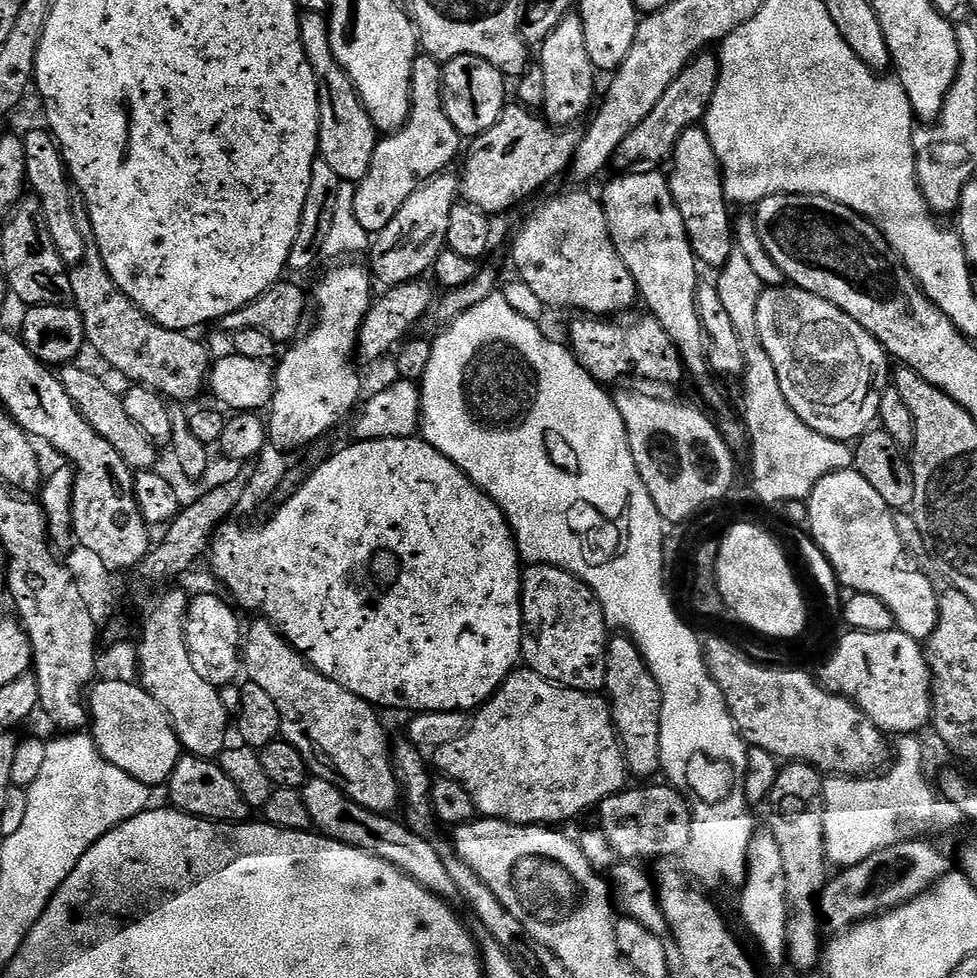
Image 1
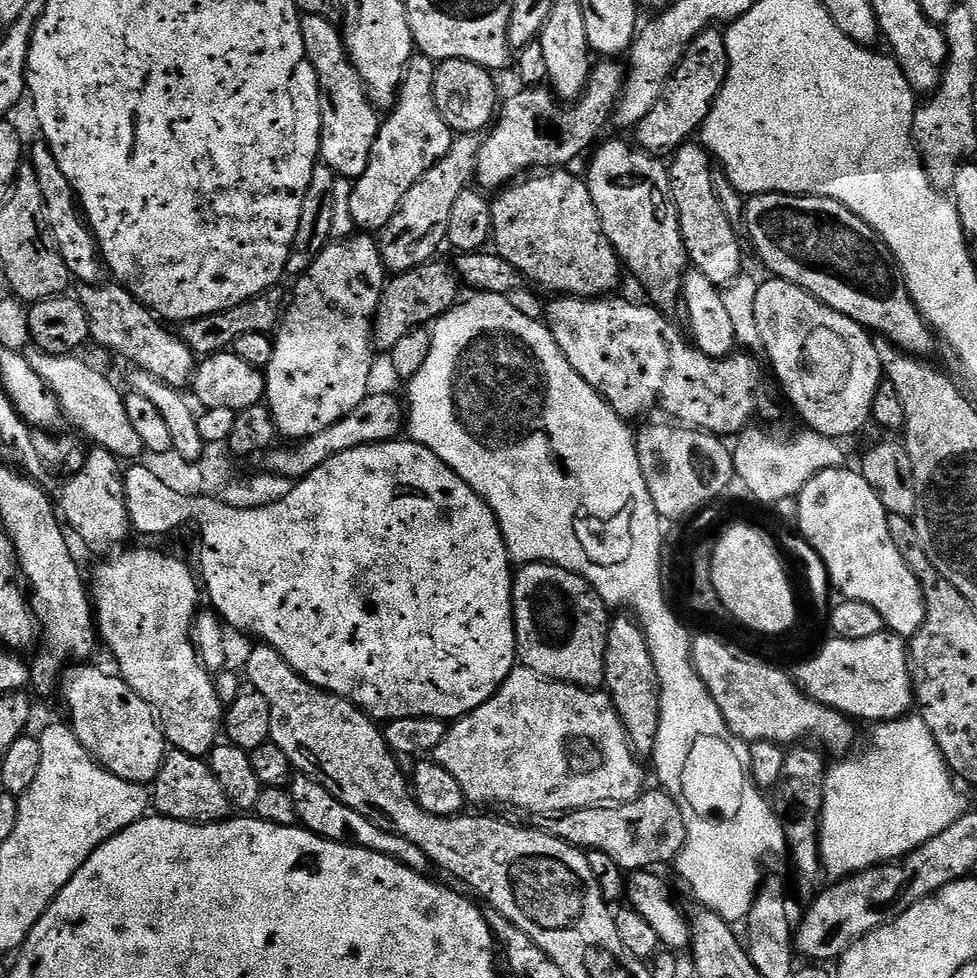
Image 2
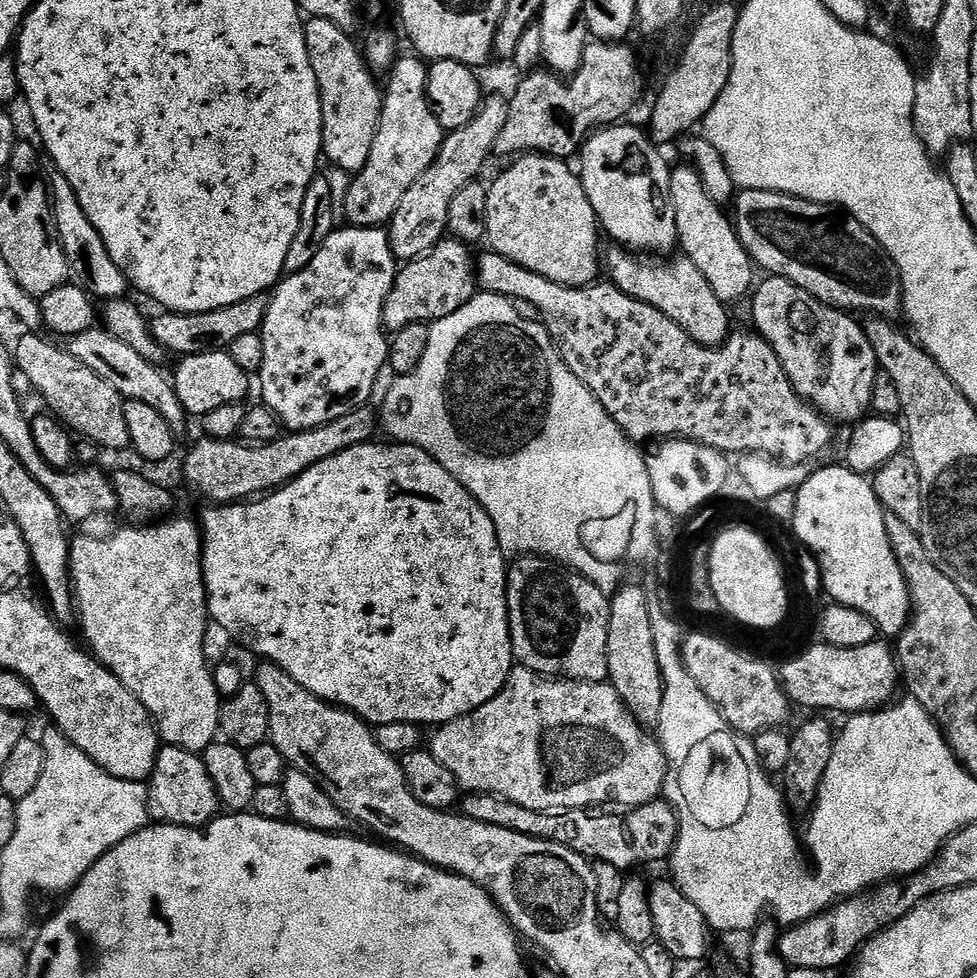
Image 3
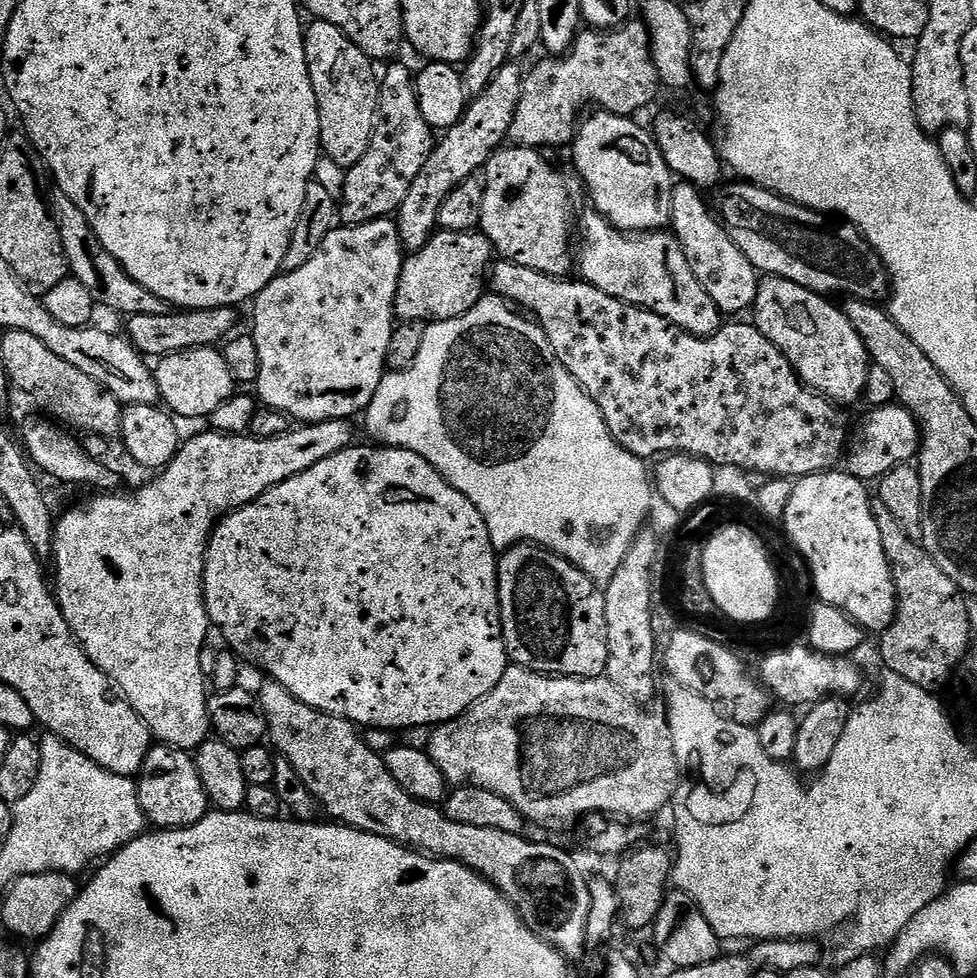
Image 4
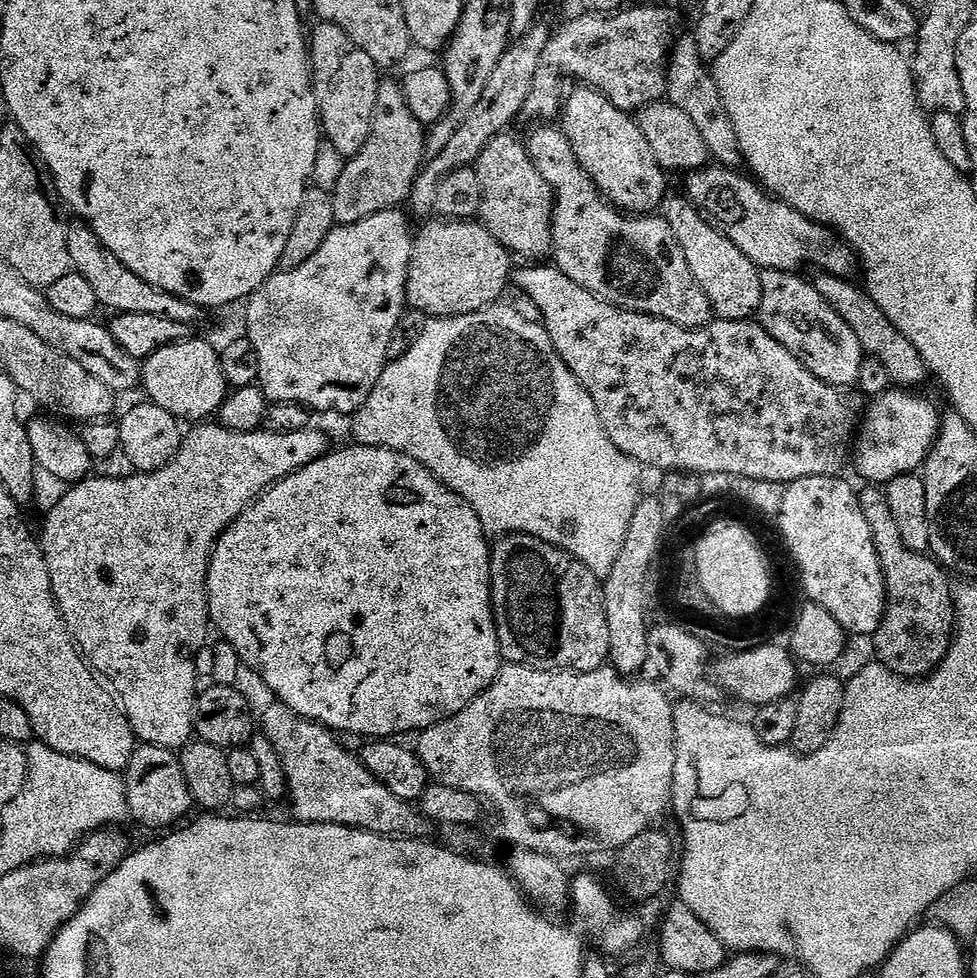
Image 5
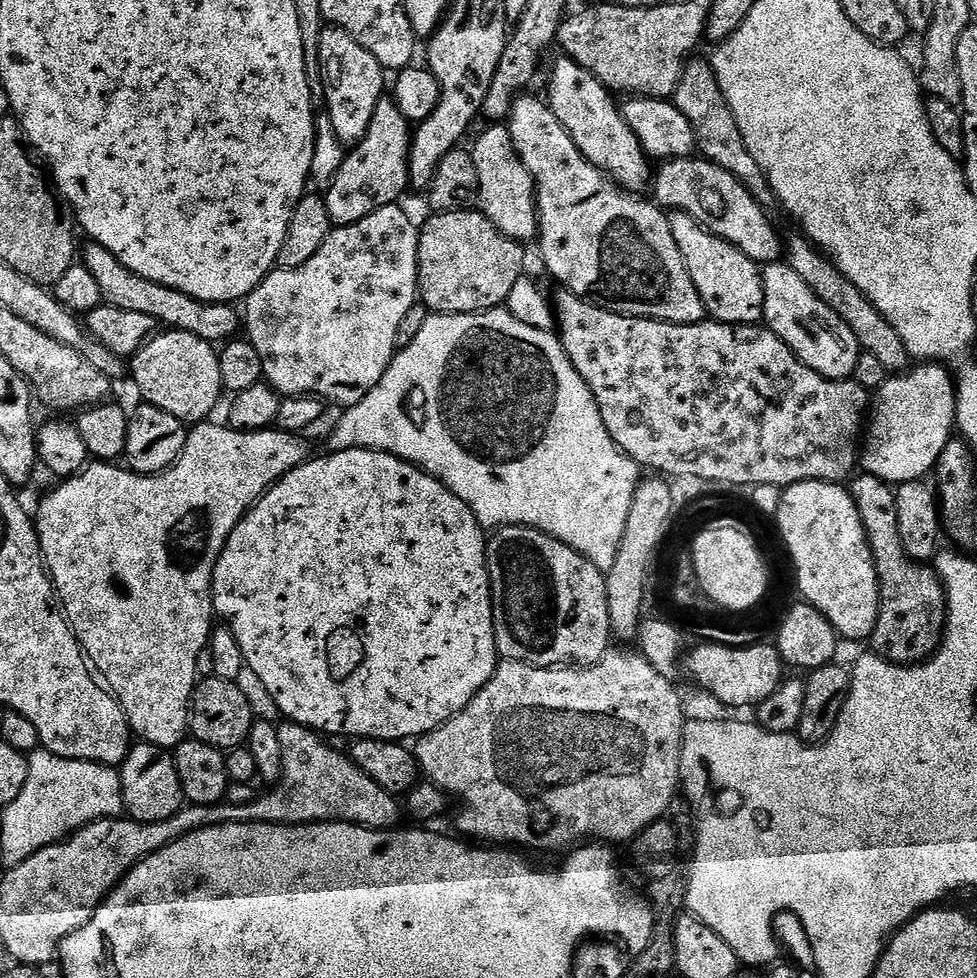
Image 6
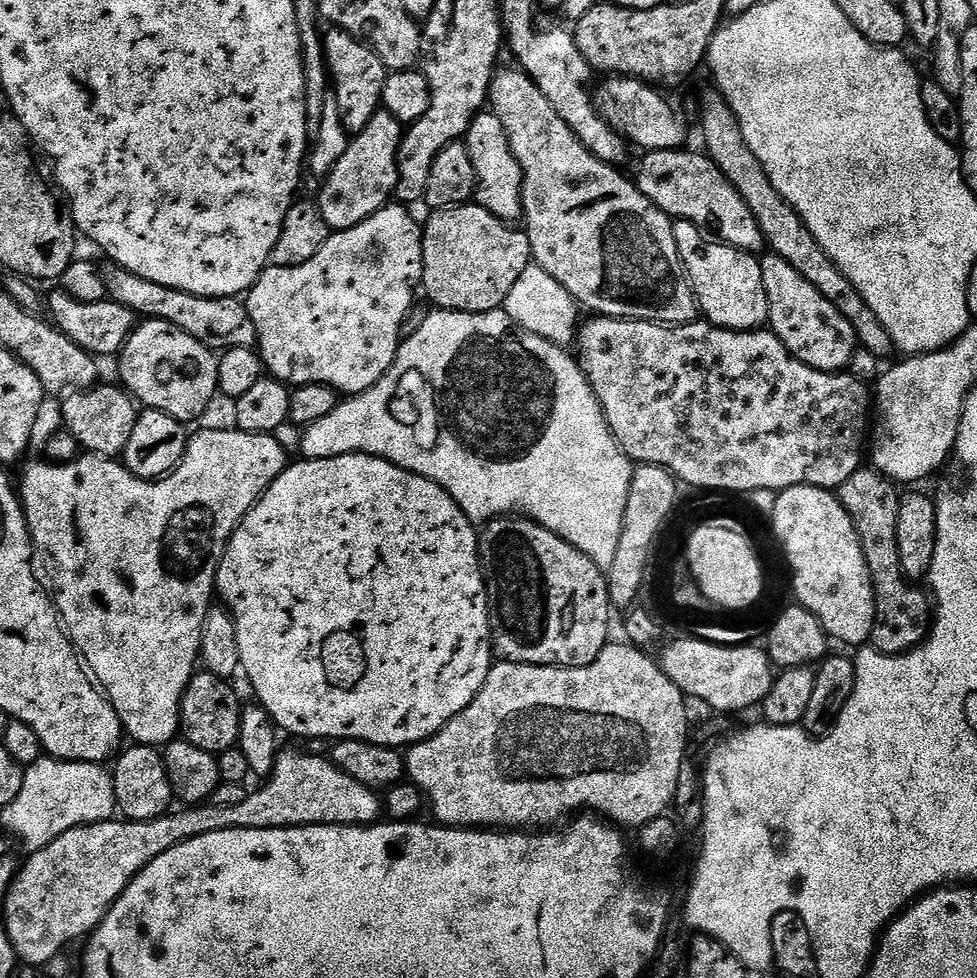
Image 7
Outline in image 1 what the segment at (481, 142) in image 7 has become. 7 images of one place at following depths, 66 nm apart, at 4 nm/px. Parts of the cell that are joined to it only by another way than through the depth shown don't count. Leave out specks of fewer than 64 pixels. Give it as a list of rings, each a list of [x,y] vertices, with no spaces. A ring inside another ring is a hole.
[[[560,192],[542,201],[512,240],[512,264],[521,282],[552,308],[573,308],[576,314],[611,318],[629,311],[638,300],[634,278],[626,270],[626,262],[618,258],[618,250],[614,250],[603,203],[588,192]]]

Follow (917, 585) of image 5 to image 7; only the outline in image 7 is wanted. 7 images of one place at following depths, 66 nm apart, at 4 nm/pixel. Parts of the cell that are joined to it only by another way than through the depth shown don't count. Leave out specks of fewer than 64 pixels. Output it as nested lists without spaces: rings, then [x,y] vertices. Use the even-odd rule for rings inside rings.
[[[861,466],[857,472],[850,474],[850,478],[846,478],[846,482],[842,482],[838,495],[846,514],[856,527],[862,554],[870,570],[870,582],[874,586],[876,609],[871,647],[887,656],[900,656],[924,639],[934,616],[929,593],[909,580],[900,568],[896,531],[901,493],[893,481],[875,468]]]

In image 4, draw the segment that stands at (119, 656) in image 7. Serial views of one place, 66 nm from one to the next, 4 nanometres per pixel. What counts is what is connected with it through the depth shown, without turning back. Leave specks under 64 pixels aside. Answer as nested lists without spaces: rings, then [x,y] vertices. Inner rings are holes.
[[[327,420],[317,424],[296,426],[278,438],[262,438],[261,440],[251,434],[227,436],[221,432],[205,430],[201,436],[192,436],[189,440],[187,437],[176,451],[176,457],[168,463],[167,468],[157,475],[160,477],[157,480],[150,481],[145,488],[140,488],[137,492],[113,490],[107,494],[96,494],[93,500],[88,500],[85,504],[70,509],[61,520],[59,517],[55,521],[56,533],[52,539],[51,555],[51,559],[56,560],[54,595],[60,604],[64,620],[70,626],[72,633],[76,635],[76,641],[82,646],[82,650],[90,658],[90,662],[94,662],[94,666],[98,666],[105,672],[120,695],[130,702],[130,706],[134,706],[134,710],[140,715],[142,722],[152,731],[153,737],[161,745],[179,748],[181,752],[191,753],[210,736],[208,722],[210,692],[206,687],[206,664],[200,661],[200,655],[204,652],[204,639],[207,638],[208,632],[210,633],[210,621],[204,601],[204,559],[208,553],[208,543],[217,523],[235,508],[241,508],[250,502],[254,502],[262,494],[266,494],[266,490],[270,490],[276,484],[286,482],[290,478],[310,470],[310,466],[318,466],[318,462],[322,462],[322,458],[330,458],[342,450],[353,447],[352,426],[354,426],[352,420]]]

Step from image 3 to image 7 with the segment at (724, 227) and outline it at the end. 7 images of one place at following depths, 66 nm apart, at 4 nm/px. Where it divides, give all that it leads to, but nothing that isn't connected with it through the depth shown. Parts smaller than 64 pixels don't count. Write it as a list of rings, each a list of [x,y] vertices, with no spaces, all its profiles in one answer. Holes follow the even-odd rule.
[[[678,220],[673,223],[672,229],[684,274],[688,278],[689,286],[692,287],[692,293],[696,296],[696,307],[702,313],[703,319],[719,328],[729,328],[731,332],[763,329],[768,324],[768,299],[766,286],[762,282],[760,260],[751,252],[743,252],[740,248],[732,248],[729,244],[709,238],[694,222]]]

